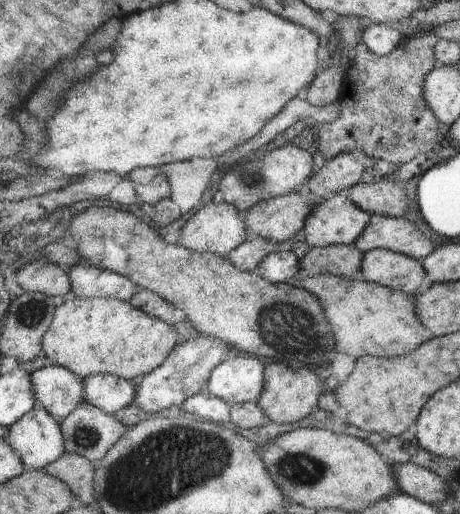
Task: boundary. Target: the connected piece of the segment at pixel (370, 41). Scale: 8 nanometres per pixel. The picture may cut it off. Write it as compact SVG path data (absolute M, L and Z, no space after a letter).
M373 23L363 28L361 42L377 56L389 54L399 43L405 43L407 38L390 24Z

